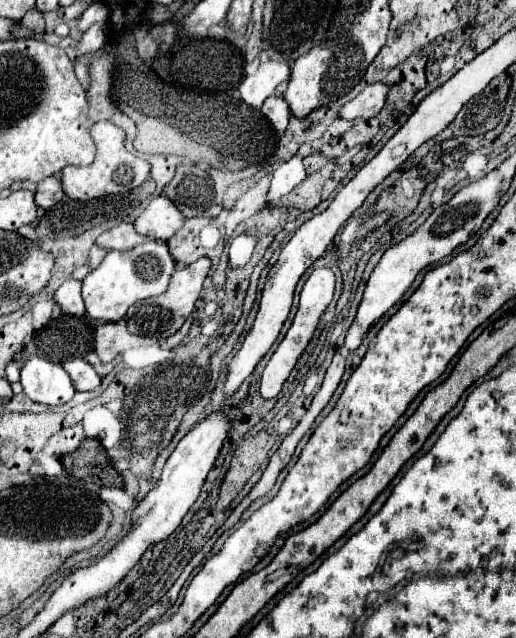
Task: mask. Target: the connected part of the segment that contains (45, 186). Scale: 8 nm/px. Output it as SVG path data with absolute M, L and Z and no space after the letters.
M49 176L45 180L41 180L37 184L37 192L35 192L35 204L39 208L49 210L51 206L55 206L61 198L63 198L63 188L61 188L61 180L57 176Z

